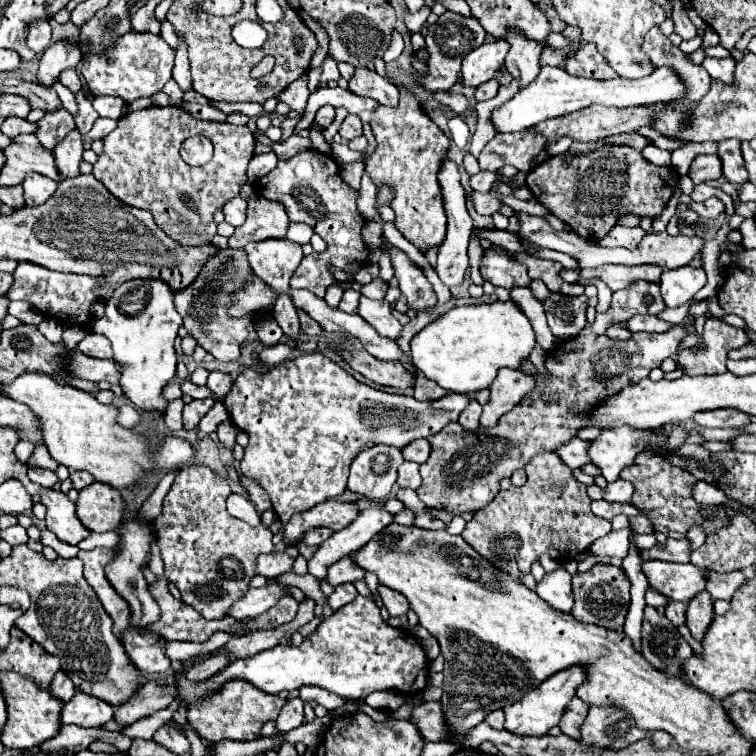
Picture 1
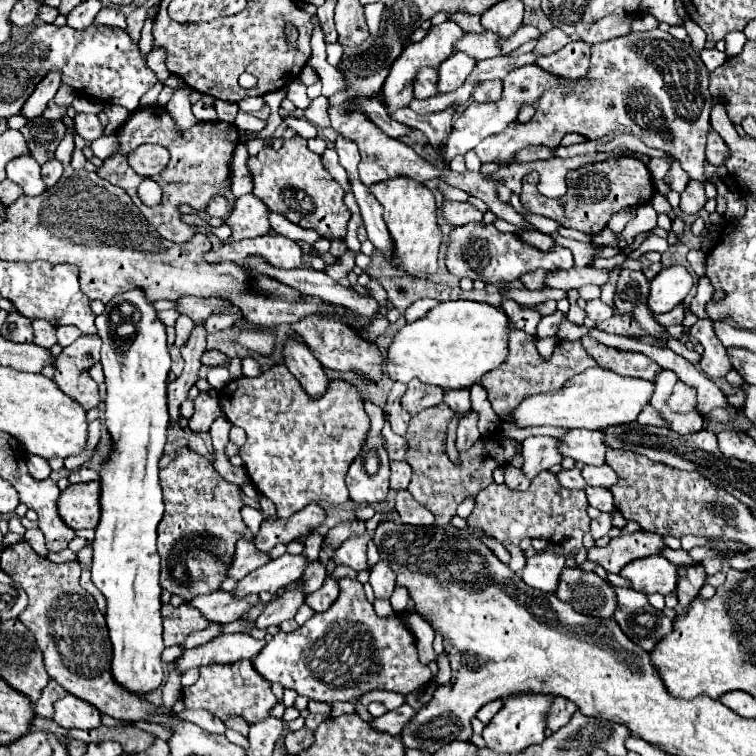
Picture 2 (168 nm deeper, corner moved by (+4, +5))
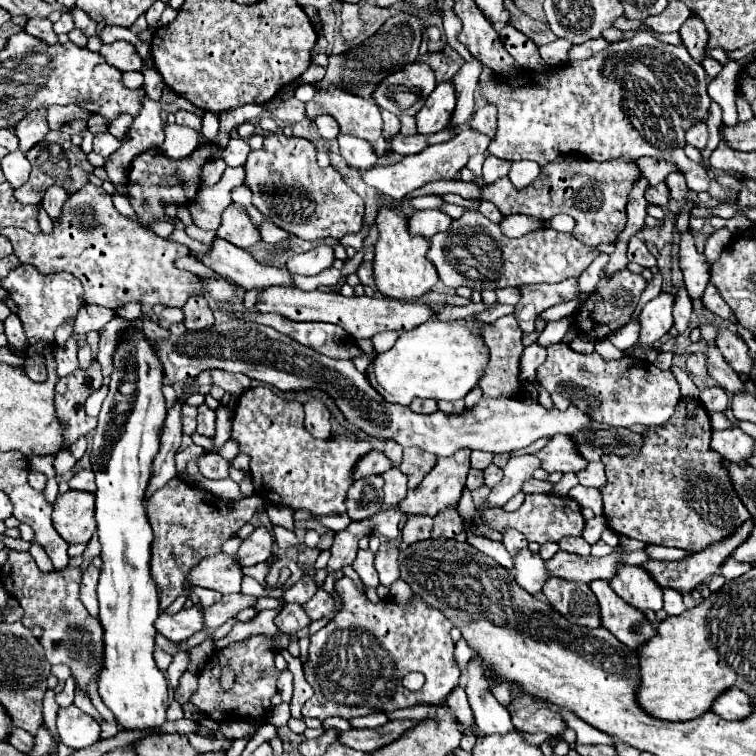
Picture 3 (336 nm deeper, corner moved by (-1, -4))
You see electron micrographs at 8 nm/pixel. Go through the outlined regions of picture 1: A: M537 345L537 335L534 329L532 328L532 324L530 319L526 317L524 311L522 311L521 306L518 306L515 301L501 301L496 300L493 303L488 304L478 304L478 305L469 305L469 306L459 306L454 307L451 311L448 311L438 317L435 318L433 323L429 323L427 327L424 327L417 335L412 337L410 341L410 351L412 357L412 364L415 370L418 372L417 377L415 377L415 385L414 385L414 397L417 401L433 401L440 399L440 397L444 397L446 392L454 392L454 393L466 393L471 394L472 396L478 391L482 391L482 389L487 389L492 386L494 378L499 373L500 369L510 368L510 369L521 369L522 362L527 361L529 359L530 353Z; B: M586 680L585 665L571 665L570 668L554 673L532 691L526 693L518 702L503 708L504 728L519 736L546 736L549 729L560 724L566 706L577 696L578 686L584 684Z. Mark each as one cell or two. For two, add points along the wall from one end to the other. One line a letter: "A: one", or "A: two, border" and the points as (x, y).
A: two, border (418, 373), (420, 372), (437, 382), (447, 391)
B: one

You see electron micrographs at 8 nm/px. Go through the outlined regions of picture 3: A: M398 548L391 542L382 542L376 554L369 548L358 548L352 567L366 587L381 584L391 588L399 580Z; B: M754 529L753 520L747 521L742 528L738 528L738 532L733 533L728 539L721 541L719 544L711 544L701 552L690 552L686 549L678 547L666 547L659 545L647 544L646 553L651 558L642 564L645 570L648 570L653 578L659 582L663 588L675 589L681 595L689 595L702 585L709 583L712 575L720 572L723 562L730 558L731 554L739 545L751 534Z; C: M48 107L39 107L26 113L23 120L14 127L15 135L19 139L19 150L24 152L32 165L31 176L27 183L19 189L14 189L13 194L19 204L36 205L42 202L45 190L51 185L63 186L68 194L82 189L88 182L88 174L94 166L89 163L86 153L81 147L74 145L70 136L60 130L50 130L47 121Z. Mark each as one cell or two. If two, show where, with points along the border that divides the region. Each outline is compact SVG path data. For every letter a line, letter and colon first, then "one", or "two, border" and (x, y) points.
A: two, border (375, 554), (373, 566), (380, 583)
B: two, border (692, 554), (679, 560), (651, 559)
C: two, border (49, 129), (40, 140), (24, 152)

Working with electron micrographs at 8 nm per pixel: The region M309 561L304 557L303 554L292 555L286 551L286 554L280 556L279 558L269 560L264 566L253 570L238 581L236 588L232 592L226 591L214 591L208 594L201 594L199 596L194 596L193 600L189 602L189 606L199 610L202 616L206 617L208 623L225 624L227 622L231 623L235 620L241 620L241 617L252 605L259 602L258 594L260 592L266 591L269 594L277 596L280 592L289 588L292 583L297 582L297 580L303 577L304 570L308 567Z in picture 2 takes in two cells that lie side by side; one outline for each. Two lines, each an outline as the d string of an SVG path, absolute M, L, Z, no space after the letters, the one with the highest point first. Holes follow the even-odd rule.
M286 551L283 556L270 559L264 566L253 570L238 581L236 588L230 594L238 600L243 600L252 594L258 595L263 591L277 596L303 577L308 563L309 561L303 554L292 555Z
M214 591L194 596L193 600L189 602L189 606L199 610L208 623L225 624L241 620L243 614L257 602L259 602L259 598L256 594L238 600L234 599L230 592Z

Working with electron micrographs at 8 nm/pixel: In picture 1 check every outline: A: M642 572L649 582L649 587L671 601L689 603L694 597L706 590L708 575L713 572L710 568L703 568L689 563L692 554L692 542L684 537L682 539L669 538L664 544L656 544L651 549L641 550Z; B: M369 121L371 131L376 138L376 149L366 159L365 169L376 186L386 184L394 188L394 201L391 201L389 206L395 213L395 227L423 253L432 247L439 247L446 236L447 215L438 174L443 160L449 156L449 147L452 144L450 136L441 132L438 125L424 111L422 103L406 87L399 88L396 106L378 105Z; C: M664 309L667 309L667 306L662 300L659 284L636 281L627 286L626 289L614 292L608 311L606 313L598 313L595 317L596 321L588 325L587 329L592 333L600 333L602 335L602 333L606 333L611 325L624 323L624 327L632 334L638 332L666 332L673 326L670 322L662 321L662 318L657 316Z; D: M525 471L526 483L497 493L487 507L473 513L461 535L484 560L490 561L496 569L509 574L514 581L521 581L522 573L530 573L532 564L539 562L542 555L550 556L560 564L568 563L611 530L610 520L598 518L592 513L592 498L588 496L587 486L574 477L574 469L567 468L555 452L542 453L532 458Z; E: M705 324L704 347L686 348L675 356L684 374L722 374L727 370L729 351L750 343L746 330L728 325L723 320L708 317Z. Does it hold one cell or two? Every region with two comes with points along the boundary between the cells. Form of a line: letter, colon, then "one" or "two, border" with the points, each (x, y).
A: two, border (645, 562), (650, 559), (657, 559), (688, 563)
B: one
C: two, border (656, 315), (638, 313), (623, 322)
D: one
E: one

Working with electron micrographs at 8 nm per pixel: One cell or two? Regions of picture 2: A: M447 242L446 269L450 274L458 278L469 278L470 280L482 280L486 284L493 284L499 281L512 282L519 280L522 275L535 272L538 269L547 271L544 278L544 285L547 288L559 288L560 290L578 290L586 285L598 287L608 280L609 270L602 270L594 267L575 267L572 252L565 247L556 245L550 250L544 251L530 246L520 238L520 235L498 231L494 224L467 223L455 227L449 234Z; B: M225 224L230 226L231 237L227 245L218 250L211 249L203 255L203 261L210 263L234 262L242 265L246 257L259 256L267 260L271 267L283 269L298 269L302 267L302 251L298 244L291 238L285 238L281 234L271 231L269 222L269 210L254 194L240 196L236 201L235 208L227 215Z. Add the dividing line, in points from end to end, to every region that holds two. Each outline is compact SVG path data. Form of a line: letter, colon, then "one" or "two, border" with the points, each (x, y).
A: two, border (574, 267), (560, 268), (547, 271)
B: two, border (271, 232), (249, 237), (228, 242)

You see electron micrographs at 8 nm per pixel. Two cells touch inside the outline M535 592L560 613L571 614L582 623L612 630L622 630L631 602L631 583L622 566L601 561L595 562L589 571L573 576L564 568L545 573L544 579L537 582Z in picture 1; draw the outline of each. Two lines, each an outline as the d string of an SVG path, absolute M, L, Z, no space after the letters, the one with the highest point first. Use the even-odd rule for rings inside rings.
M597 561L589 571L573 575L571 584L574 599L571 615L576 620L606 629L622 630L631 602L631 583L622 566Z
M564 568L554 573L545 573L544 579L537 582L535 592L553 609L557 609L560 613L571 614L574 608L572 577Z

